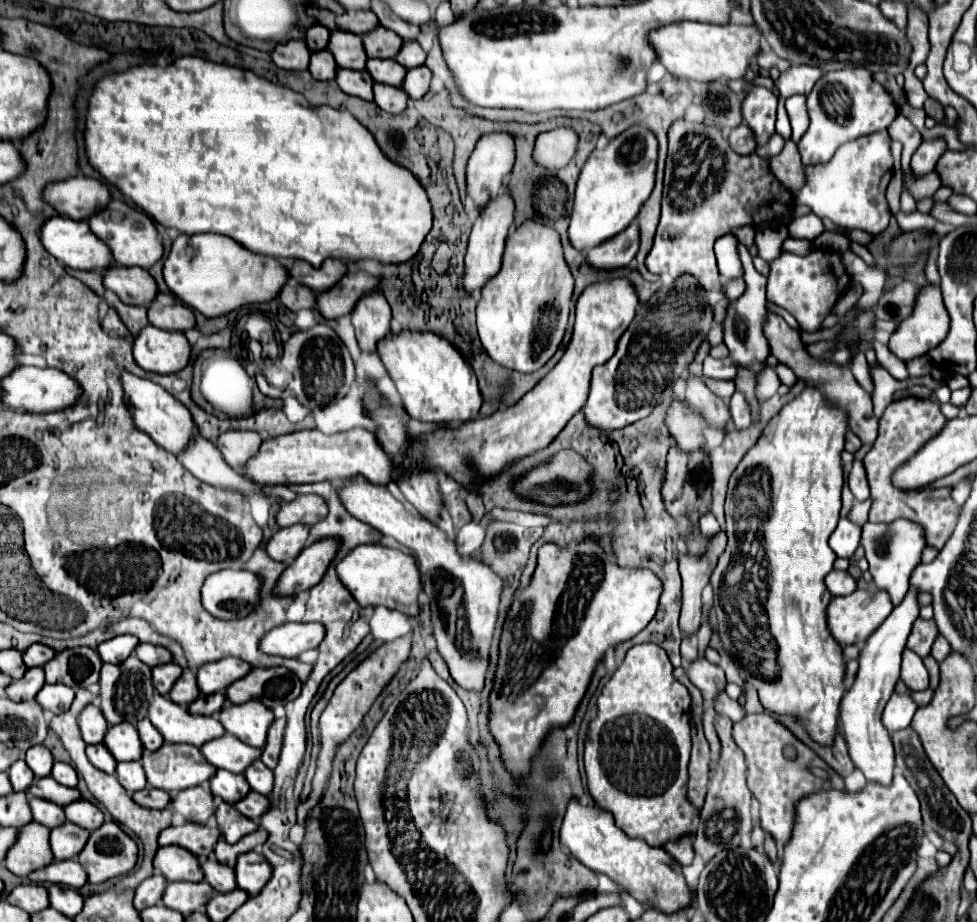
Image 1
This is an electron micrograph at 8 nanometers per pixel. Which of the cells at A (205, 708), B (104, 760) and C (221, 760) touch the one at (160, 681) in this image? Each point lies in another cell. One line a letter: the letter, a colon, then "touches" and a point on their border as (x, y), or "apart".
A: apart
B: apart
C: apart

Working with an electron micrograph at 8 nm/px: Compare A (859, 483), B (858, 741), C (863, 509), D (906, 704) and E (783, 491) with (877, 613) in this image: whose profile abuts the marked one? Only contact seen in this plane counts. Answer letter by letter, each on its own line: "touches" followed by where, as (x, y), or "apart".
A: apart
B: touches (877, 627)
C: apart
D: apart
E: touches (827, 625)

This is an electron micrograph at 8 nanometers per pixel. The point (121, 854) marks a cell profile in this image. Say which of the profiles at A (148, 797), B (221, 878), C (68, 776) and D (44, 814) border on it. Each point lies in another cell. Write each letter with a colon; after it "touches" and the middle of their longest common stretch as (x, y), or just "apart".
A: apart
B: apart
C: apart
D: apart

